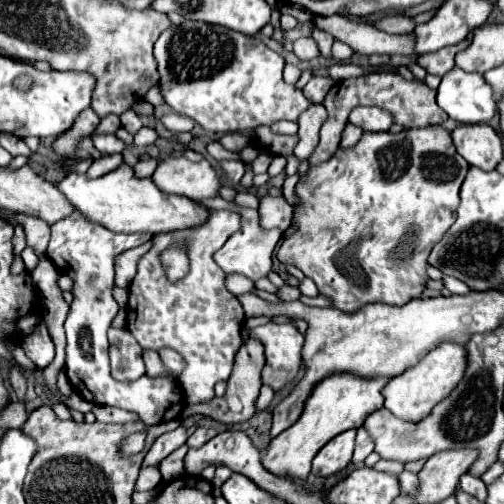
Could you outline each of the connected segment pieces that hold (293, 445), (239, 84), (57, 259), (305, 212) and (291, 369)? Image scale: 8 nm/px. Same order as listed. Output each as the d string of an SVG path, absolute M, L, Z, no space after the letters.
M334 373L316 383L310 397L306 399L300 419L272 439L268 453L262 459L264 467L274 475L288 473L288 477L306 479L312 469L312 459L330 439L334 439L342 431L362 427L366 417L384 405L380 389L386 385L386 381L390 381L390 377L360 377L352 373Z
M184 21L182 25L170 25L154 45L154 59L160 73L160 91L164 101L180 115L194 119L208 131L220 133L252 133L258 125L272 125L278 119L296 121L312 101L308 101L302 89L288 85L282 79L284 59L268 49L256 37L236 33L232 29L210 25L202 21Z
M72 213L66 219L56 221L50 227L50 243L46 249L48 259L58 267L60 273L68 275L74 281L72 295L74 301L70 305L70 313L66 317L64 329L68 337L66 345L66 375L70 379L72 389L82 395L86 401L96 405L112 405L126 411L134 411L146 425L158 425L162 421L178 419L182 409L186 407L182 389L178 385L178 373L184 367L184 361L172 349L162 349L160 357L170 373L170 377L150 379L148 375L136 381L116 381L110 375L110 361L108 361L108 339L106 331L112 319L118 313L118 303L112 297L114 289L114 261L120 253L150 241L150 233L114 233L106 227L86 223L80 213Z
M442 125L404 129L398 135L364 133L356 147L338 149L328 161L310 167L304 181L296 185L302 201L300 207L294 207L298 233L292 237L286 235L276 257L282 263L300 267L340 311L352 313L368 303L404 305L424 291L424 283L428 281L426 257L432 245L456 221L458 191L466 173L468 161L456 153L452 135Z
M266 323L252 329L252 333L258 333L266 349L262 383L278 393L288 383L292 383L302 369L304 335L294 323Z

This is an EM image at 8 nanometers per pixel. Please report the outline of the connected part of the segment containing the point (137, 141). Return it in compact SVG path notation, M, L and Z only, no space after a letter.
M142 127L136 135L134 135L134 143L130 147L146 147L152 145L156 141L156 131L152 127Z

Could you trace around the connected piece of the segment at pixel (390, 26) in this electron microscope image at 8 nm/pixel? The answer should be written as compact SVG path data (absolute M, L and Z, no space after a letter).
M384 17L384 19L376 21L374 27L378 27L384 33L390 33L390 35L408 35L416 27L416 23L410 17Z

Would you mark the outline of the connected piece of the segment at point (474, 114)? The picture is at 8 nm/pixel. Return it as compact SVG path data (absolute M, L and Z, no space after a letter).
M460 67L442 77L436 101L458 123L488 123L496 113L492 87L480 73L466 73Z

